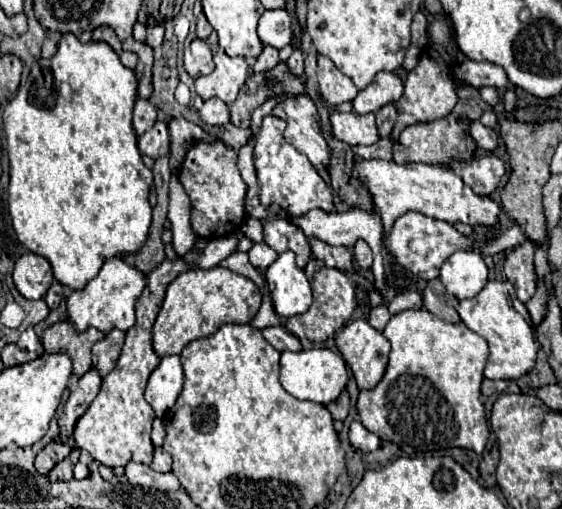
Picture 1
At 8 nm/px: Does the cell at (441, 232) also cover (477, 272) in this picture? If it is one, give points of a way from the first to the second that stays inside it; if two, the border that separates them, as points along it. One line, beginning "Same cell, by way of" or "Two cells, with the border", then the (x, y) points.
Two cells, with the border (439, 277), (442, 264), (454, 252), (471, 249)

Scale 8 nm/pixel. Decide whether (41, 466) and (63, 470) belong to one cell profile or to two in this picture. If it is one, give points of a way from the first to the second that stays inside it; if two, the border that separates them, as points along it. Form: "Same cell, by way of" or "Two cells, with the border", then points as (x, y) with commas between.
Two cells, with the border (48, 475), (48, 472), (58, 462), (67, 458), (73, 450)

